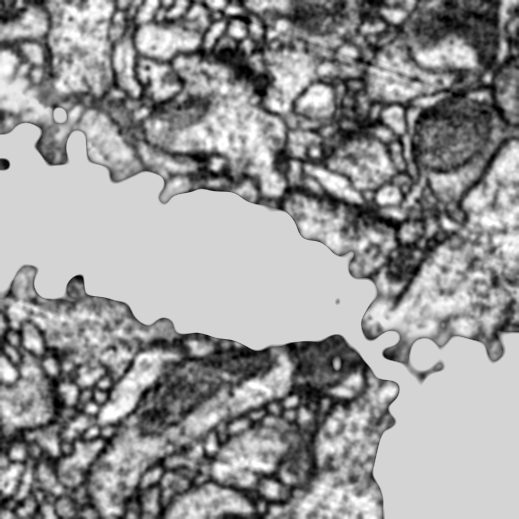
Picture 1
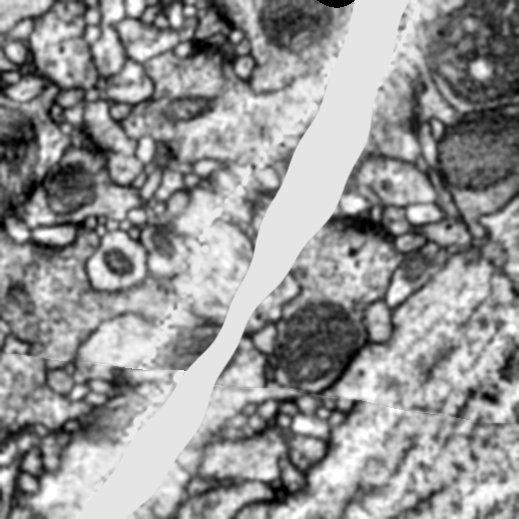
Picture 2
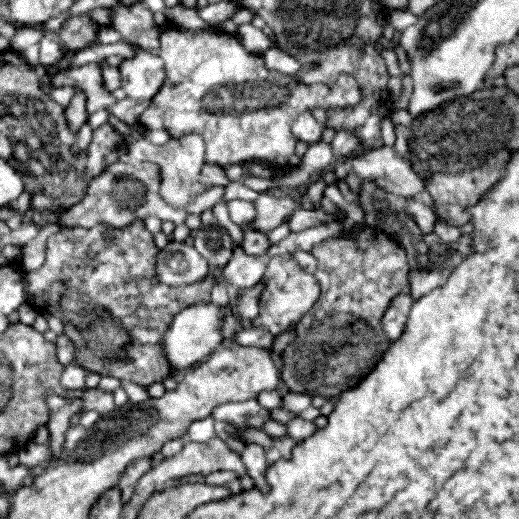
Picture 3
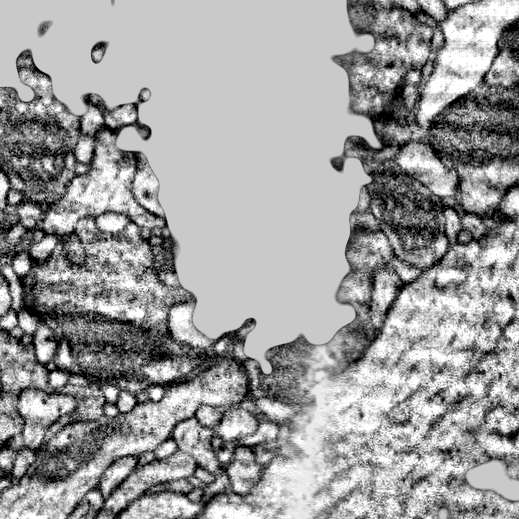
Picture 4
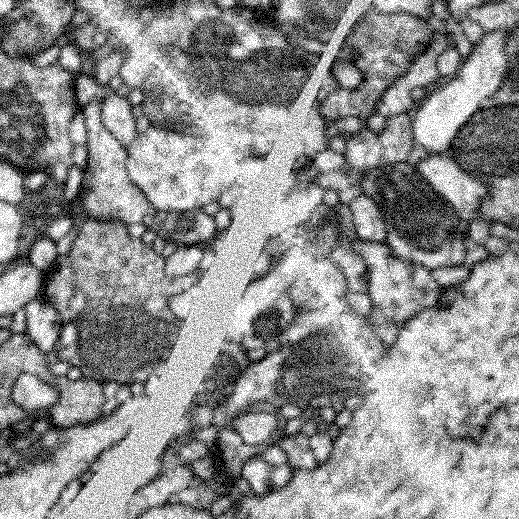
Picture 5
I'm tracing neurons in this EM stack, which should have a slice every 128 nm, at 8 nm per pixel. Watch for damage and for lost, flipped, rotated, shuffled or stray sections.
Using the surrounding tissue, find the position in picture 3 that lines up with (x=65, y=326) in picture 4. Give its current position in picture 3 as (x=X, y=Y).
(x=82, y=321)

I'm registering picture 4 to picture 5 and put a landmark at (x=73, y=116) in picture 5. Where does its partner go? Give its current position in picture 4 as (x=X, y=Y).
(x=79, y=124)

